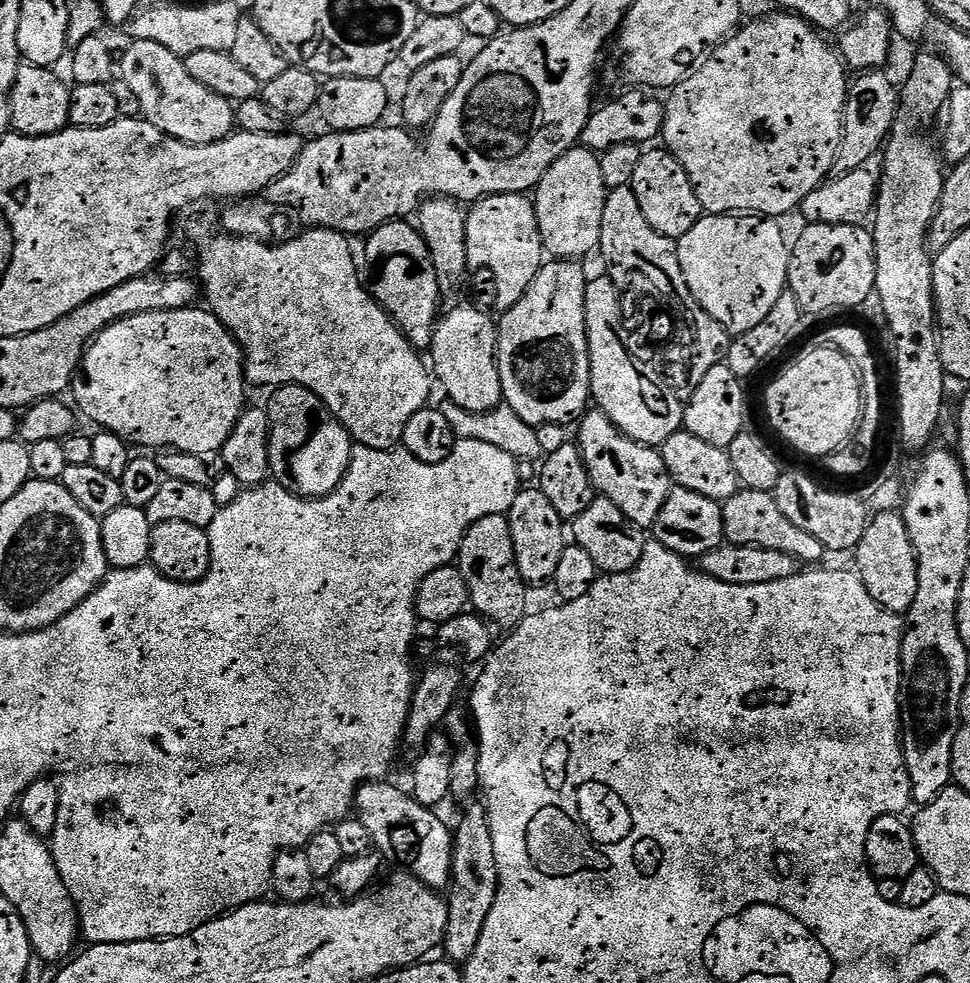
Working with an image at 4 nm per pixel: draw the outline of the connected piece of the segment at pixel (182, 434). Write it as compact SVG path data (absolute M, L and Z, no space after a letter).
M193 306L169 312L143 312L127 316L124 320L111 324L109 328L104 328L89 344L88 351L84 354L84 360L80 363L80 371L76 373L70 385L70 396L76 399L77 405L75 404L75 407L81 413L84 411L94 423L100 424L96 426L99 426L103 431L121 436L122 439L128 441L129 445L141 444L144 448L162 448L160 450L184 452L187 456L209 458L208 456L214 455L215 452L217 455L223 449L224 443L230 438L240 416L246 411L244 388L246 389L244 354L240 351L240 343L229 334L226 326L222 326L222 322L217 316L212 315L203 307Z

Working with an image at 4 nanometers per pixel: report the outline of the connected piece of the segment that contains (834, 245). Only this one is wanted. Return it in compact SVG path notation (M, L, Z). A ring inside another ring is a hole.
M808 224L791 245L788 261L788 288L809 317L823 312L844 312L856 308L876 291L876 251L872 233L858 224Z

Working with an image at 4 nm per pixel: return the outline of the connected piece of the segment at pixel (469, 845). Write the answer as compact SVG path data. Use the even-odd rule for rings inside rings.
M469 811L469 816L460 825L455 825L454 828L452 883L446 896L448 901L448 925L446 926L446 934L442 945L442 952L445 952L443 955L452 962L467 962L474 954L474 950L478 946L478 938L482 938L486 918L490 918L490 910L494 910L494 902L500 889L502 873L498 870L498 858L494 854L494 838L488 825L488 817L483 811L474 811Z

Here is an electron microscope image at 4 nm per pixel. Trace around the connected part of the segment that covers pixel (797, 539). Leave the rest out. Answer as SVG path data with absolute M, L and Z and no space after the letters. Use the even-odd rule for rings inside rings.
M737 490L730 499L723 501L724 509L724 539L729 545L737 548L765 548L766 550L778 550L787 556L793 556L797 562L806 563L808 566L816 566L826 550L818 538L806 534L778 510L778 502L771 492L749 492Z

